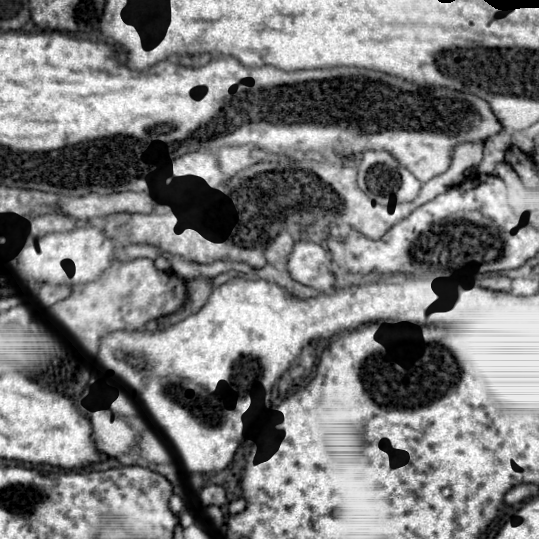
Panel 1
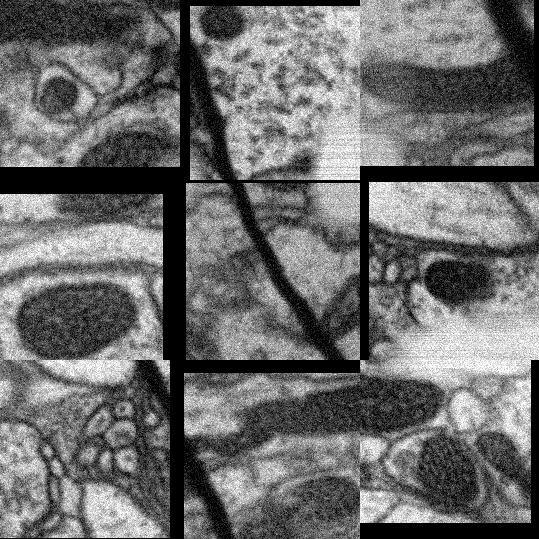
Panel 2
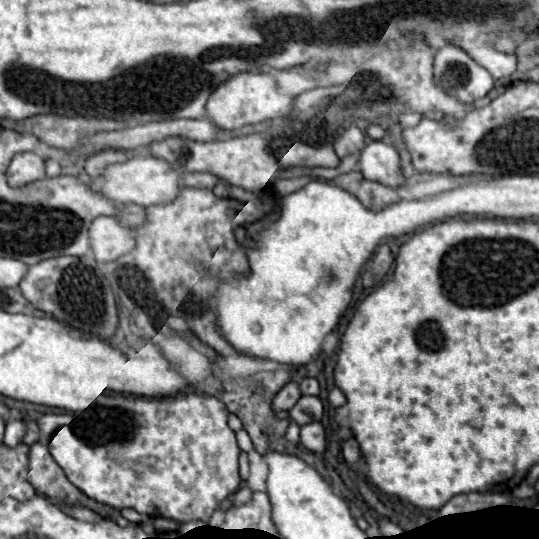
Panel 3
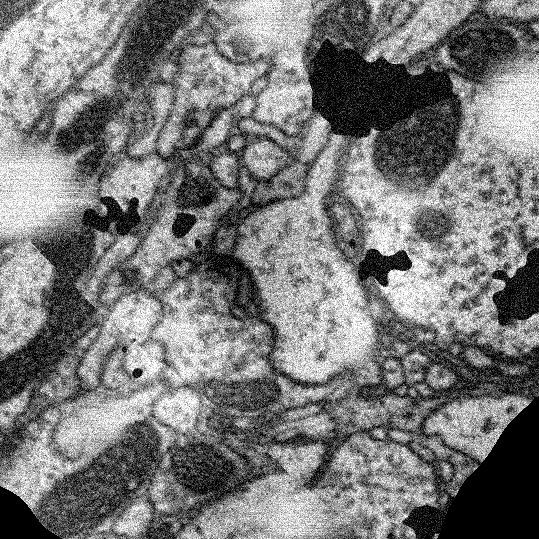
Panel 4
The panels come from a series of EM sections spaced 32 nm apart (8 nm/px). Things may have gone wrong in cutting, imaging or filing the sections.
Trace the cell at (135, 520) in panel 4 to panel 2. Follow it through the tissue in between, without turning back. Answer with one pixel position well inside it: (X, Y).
(370, 450)

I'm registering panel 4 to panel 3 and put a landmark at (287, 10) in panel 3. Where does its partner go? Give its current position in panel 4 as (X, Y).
(81, 108)

